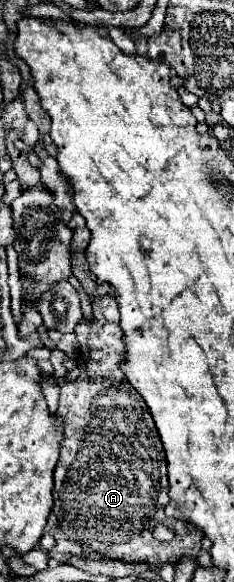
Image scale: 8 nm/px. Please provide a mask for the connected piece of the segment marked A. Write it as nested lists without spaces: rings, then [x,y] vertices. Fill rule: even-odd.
[[[108,294],[100,296],[100,300],[92,300],[92,316],[92,320],[82,318],[74,330],[80,342],[76,358],[80,376],[60,388],[60,404],[56,412],[66,420],[66,440],[60,444],[60,460],[54,470],[54,516],[58,518],[60,530],[68,540],[84,544],[92,552],[98,552],[110,560],[158,566],[164,562],[176,564],[184,556],[196,558],[200,552],[200,540],[204,532],[196,528],[196,536],[192,536],[192,532],[186,530],[186,522],[172,520],[164,514],[164,506],[168,504],[166,452],[156,432],[152,414],[144,404],[144,398],[136,392],[136,388],[128,384],[120,368],[120,364],[124,362],[126,344],[124,332],[120,328],[120,312],[116,298]],[[162,522],[166,522],[166,526],[176,532],[174,540],[160,542],[154,538],[152,530]]]

